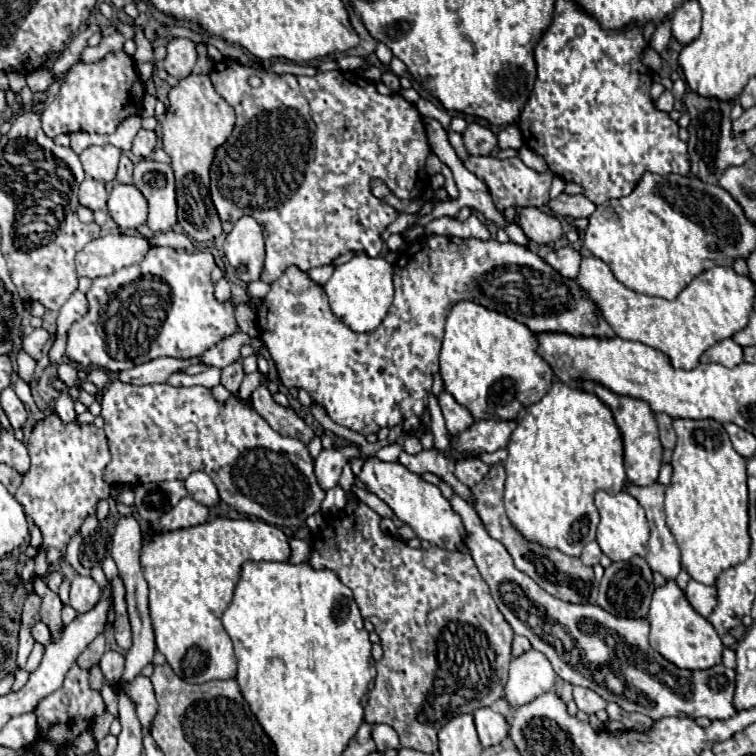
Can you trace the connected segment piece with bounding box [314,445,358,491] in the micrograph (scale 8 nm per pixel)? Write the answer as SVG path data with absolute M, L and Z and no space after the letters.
M338 445L338 449L322 449L322 453L314 459L314 473L318 485L324 491L334 487L342 475L344 463L352 457L358 457L358 447L354 445Z

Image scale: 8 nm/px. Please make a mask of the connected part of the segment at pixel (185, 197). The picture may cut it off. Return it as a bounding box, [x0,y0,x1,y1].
[162,75,236,241]

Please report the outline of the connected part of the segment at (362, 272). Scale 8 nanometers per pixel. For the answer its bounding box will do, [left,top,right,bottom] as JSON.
[324,255,394,333]

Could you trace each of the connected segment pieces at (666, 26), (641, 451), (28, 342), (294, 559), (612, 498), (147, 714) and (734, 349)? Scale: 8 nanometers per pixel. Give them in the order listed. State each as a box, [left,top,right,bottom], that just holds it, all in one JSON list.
[[650,21,672,53],[582,381,662,487],[24,329,48,353],[290,539,312,563],[594,491,650,561],[118,675,158,727],[702,339,742,365]]

